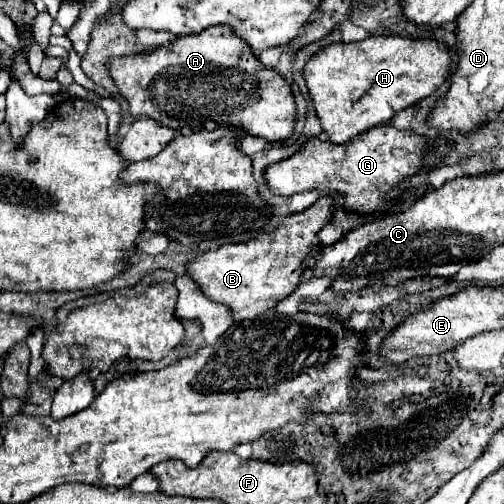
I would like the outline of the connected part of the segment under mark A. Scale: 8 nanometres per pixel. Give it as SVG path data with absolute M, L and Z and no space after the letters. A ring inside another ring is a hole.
M212 26L208 30L202 30L200 34L180 36L170 44L150 48L148 52L110 58L108 74L114 80L118 94L130 104L128 112L136 120L148 116L158 124L174 130L184 126L198 130L210 120L212 124L232 126L236 130L242 130L244 134L260 136L268 142L288 138L294 128L296 110L288 84L280 74L264 68L254 58L254 52L248 50L248 44L242 42L228 26Z

